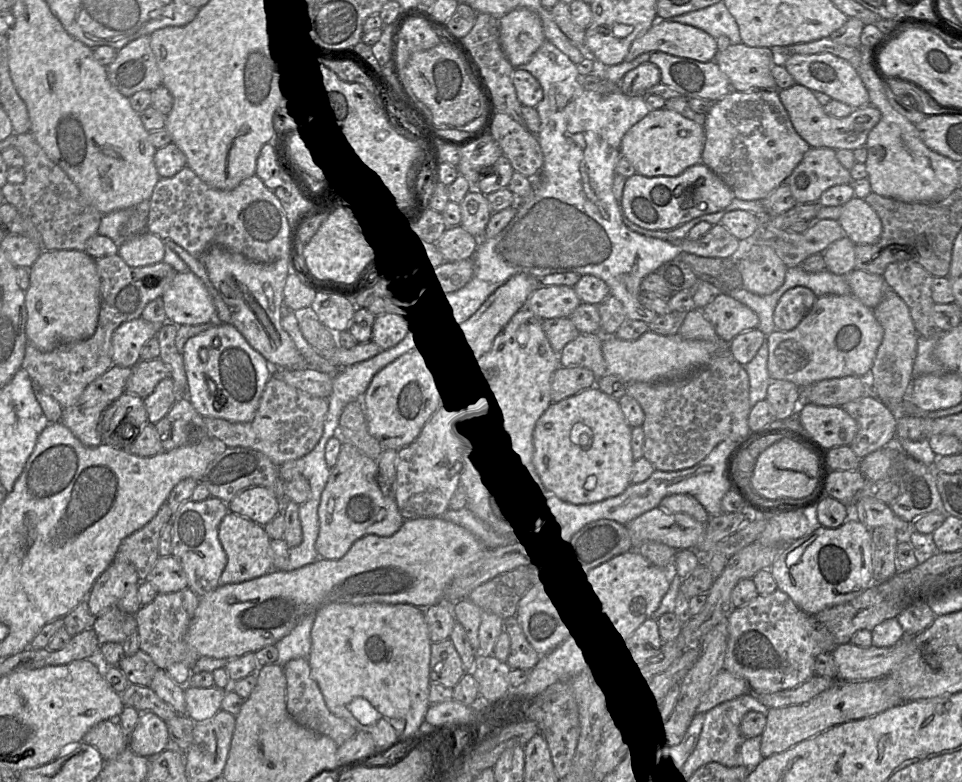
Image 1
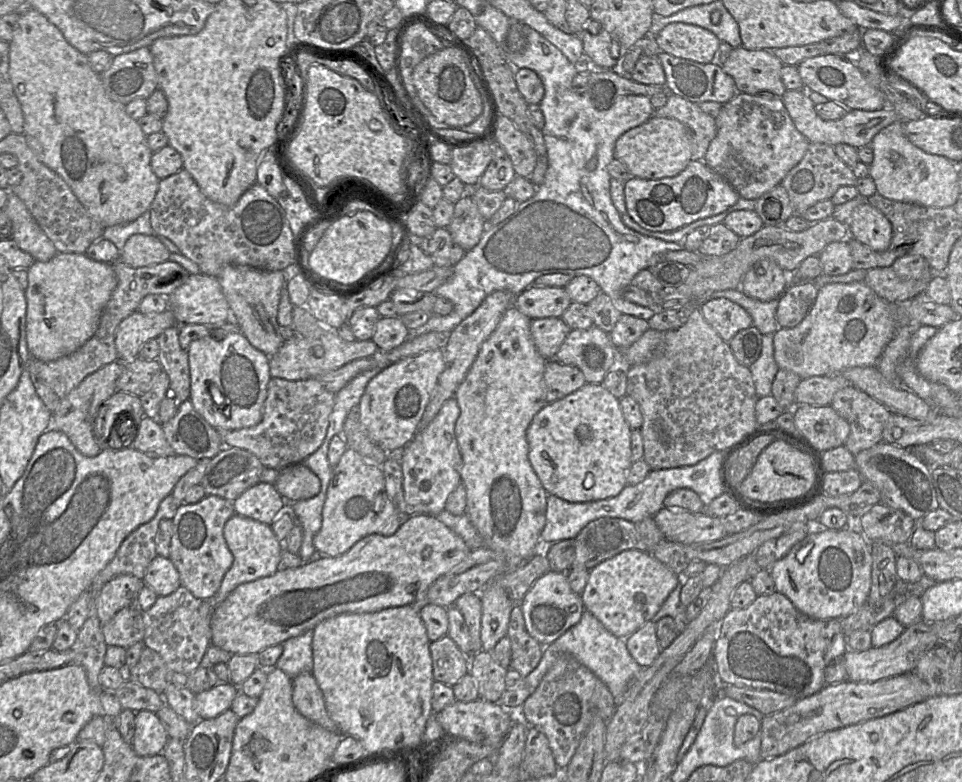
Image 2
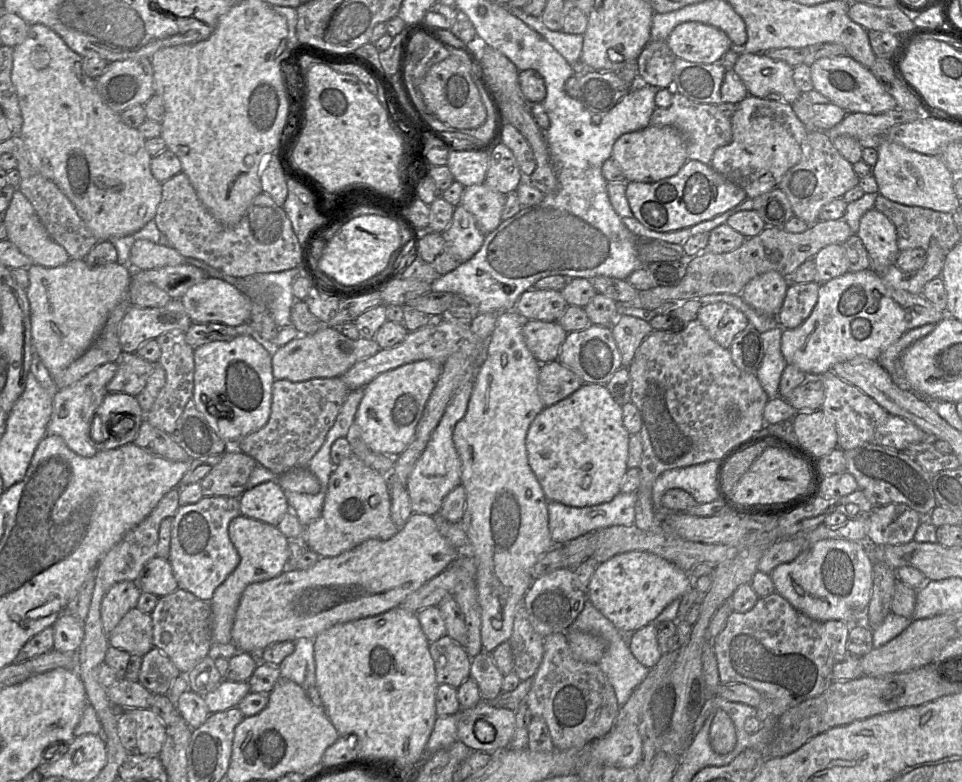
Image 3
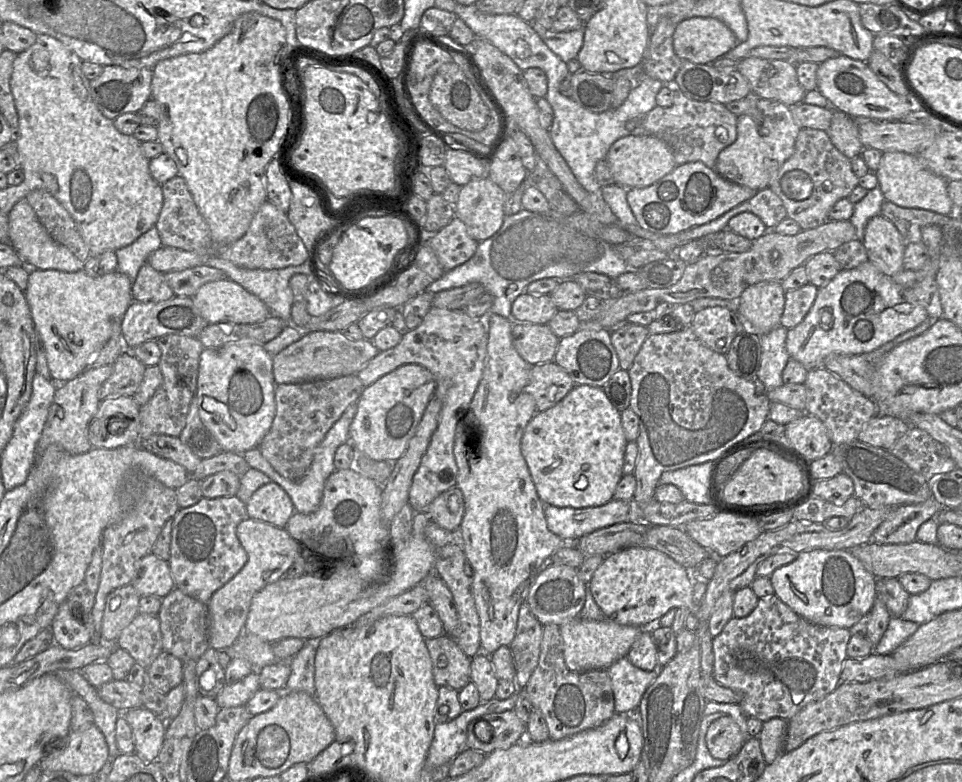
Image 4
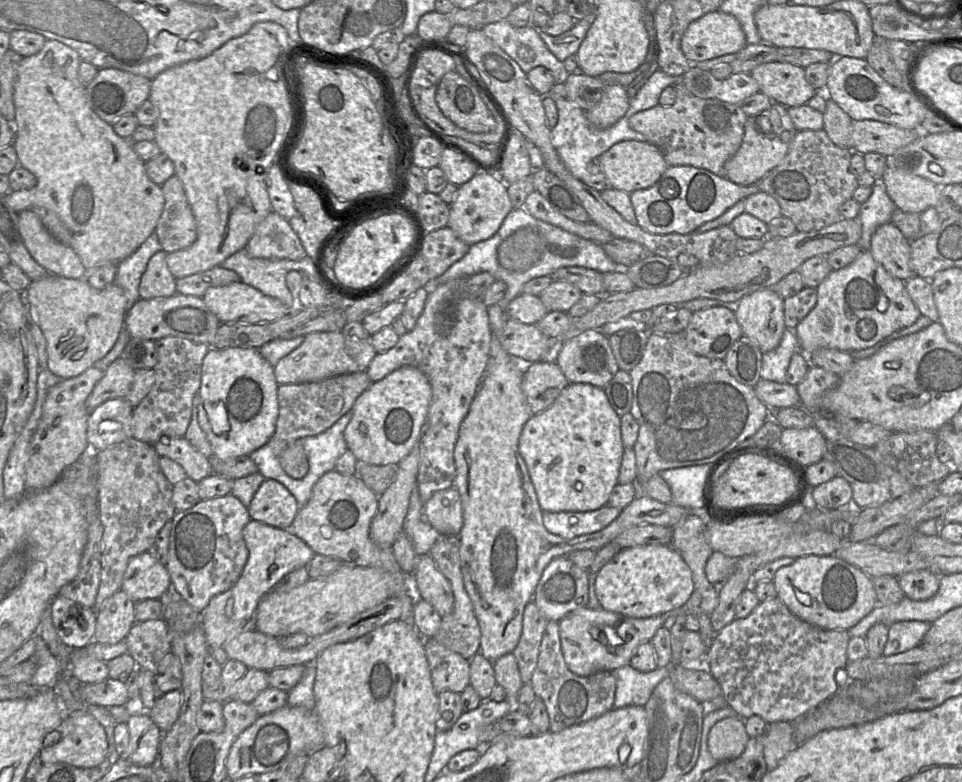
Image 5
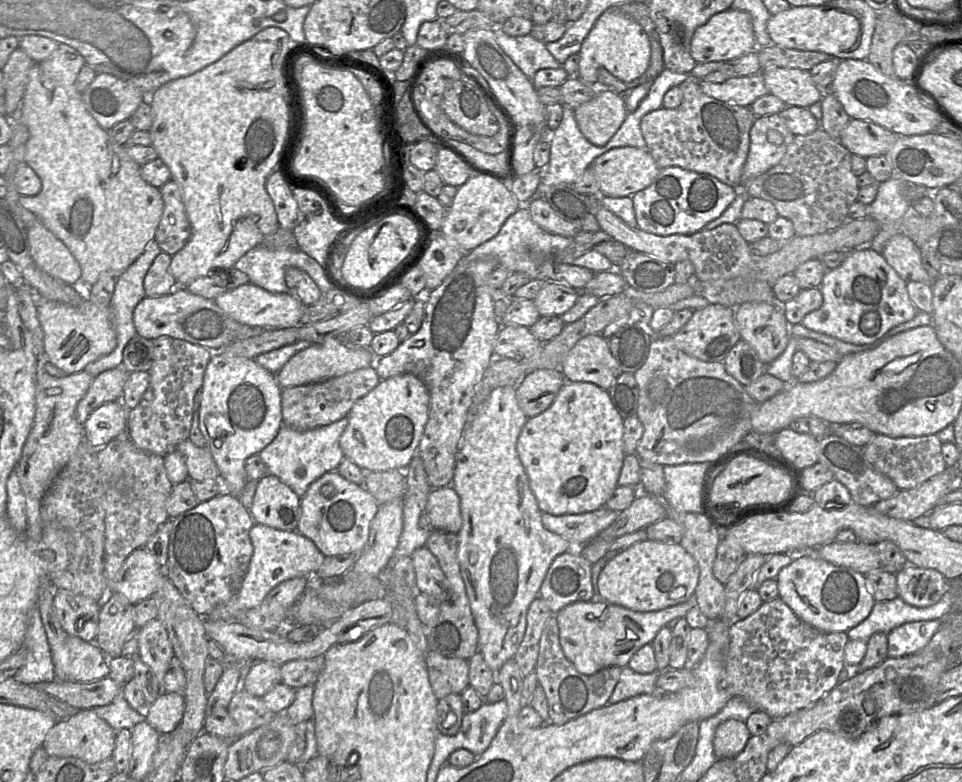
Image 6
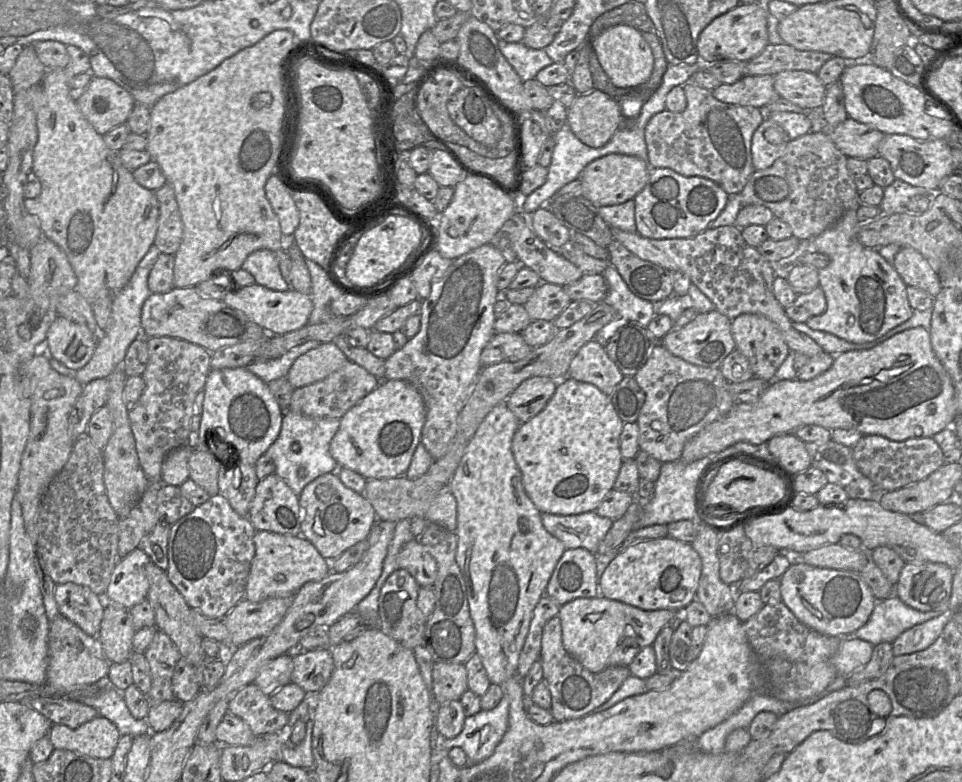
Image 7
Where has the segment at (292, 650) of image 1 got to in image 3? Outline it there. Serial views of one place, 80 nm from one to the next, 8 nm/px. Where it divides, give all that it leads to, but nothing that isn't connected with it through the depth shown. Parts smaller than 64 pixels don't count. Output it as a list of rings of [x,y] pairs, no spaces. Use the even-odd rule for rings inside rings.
[[[300,638],[294,642],[294,651],[279,664],[281,677],[297,683],[303,689],[316,686],[314,639]]]

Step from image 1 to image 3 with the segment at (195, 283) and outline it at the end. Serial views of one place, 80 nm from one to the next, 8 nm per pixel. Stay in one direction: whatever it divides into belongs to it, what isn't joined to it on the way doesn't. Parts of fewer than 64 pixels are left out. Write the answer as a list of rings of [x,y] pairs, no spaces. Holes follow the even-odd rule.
[[[207,277],[190,287],[180,301],[192,323],[237,326],[249,322],[251,302],[236,286]]]

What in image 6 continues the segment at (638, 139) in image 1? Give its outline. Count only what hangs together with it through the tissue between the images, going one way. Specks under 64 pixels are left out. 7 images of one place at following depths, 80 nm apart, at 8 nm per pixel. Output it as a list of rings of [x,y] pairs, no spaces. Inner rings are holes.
[[[618,147],[595,158],[589,165],[598,182],[600,196],[613,198],[630,196],[651,185],[660,168],[647,148]]]

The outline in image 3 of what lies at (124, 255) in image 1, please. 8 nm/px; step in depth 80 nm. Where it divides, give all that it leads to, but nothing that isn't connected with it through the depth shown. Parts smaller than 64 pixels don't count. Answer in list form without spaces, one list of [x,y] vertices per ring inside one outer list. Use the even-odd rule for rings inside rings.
[[[138,239],[130,250],[129,267],[142,271],[185,264],[185,258],[172,247]]]

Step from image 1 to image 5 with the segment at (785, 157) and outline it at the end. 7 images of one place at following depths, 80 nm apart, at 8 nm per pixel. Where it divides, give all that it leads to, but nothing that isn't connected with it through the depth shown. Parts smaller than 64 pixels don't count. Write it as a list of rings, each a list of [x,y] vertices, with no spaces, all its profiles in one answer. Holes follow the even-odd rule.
[[[773,102],[768,109],[761,112],[761,115],[748,116],[739,149],[723,165],[724,177],[743,186],[757,183],[767,172],[781,163],[787,155],[796,133],[797,129],[788,114],[788,108],[779,103]],[[761,117],[767,118],[771,124],[771,130],[766,135],[757,128],[758,118]]]

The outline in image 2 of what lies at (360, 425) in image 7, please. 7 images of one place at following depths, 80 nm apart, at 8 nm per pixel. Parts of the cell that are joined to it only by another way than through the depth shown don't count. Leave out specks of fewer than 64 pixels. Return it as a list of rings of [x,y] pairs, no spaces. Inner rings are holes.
[[[444,350],[403,358],[373,377],[358,404],[360,419],[370,439],[389,454],[398,454],[414,437],[439,376],[445,369]]]

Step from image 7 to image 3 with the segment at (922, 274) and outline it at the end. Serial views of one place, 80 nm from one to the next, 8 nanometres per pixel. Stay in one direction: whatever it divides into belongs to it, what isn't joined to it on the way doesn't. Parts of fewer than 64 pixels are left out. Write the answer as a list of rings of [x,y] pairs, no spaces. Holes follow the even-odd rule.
[[[874,208],[865,212],[856,235],[868,252],[871,270],[882,273],[896,264],[900,253],[896,228],[883,213]]]

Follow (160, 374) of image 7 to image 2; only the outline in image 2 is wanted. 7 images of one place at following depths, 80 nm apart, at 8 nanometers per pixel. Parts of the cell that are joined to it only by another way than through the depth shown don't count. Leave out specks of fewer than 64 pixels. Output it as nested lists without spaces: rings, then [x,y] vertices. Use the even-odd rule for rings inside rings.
[[[179,327],[166,329],[156,340],[159,345],[157,361],[169,378],[169,388],[156,417],[160,424],[164,424],[172,419],[179,406],[189,399],[191,379],[187,350],[179,344]]]

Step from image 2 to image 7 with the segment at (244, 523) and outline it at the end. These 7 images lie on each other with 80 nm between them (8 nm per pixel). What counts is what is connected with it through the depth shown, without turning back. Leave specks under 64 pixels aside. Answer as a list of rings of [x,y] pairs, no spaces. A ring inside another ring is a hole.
[[[256,531],[254,535],[255,555],[251,563],[244,599],[258,603],[269,597],[294,595],[305,583],[319,581],[331,571],[330,561],[324,559],[315,546],[303,536],[291,536],[271,531]]]

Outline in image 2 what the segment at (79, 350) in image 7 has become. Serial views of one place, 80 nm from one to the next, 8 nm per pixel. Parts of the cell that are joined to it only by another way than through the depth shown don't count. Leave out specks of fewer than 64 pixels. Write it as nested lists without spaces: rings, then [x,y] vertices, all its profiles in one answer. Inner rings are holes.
[[[58,252],[46,262],[35,260],[28,268],[26,340],[35,359],[54,361],[83,346],[96,332],[103,310],[117,285],[111,263],[90,259],[84,253]]]

